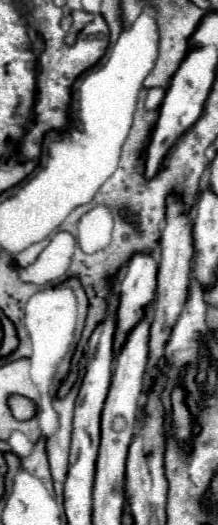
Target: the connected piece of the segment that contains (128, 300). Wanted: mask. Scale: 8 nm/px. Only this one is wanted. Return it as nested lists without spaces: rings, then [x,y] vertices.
[[[136,254],[128,262],[126,276],[118,282],[118,310],[116,310],[116,334],[114,350],[120,350],[130,330],[144,318],[146,308],[156,296],[156,262],[152,254]]]

